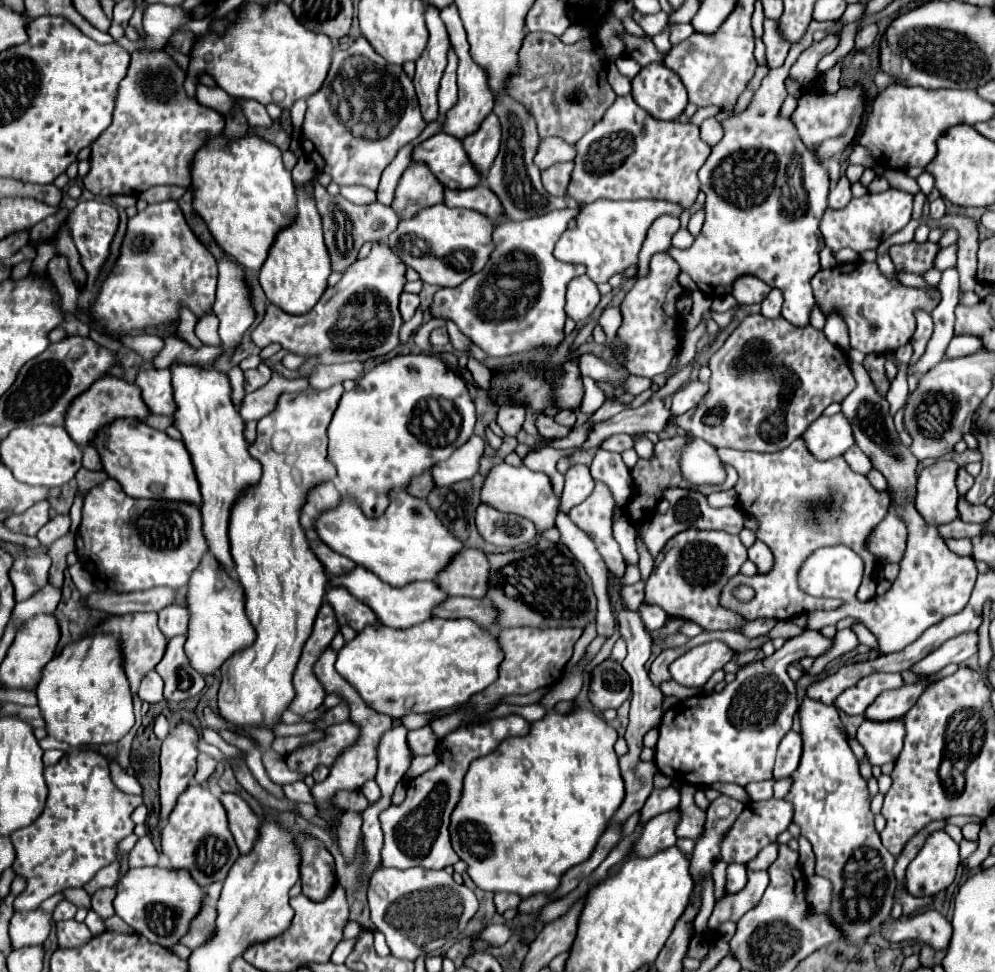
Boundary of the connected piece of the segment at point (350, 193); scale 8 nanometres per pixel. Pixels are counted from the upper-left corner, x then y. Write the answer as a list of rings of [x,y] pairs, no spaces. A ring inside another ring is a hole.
[[[342,186],[340,194],[354,204],[368,204],[368,202],[376,200],[376,192],[364,188],[364,186]]]

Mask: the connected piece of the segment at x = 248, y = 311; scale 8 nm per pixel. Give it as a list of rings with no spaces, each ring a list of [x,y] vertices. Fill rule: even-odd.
[[[228,258],[218,262],[218,288],[214,300],[214,314],[220,320],[220,338],[226,354],[232,354],[244,332],[254,322],[248,286],[244,272]]]

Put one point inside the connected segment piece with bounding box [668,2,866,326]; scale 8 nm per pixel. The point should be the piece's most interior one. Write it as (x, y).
(765, 193)

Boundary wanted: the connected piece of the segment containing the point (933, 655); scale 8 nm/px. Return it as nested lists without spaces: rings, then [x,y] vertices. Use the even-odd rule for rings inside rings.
[[[966,632],[966,634],[960,634],[944,642],[940,648],[930,652],[926,658],[916,662],[910,670],[916,676],[928,676],[928,674],[938,672],[946,664],[960,664],[968,660],[972,654],[976,654],[976,650],[978,650],[978,634]]]

